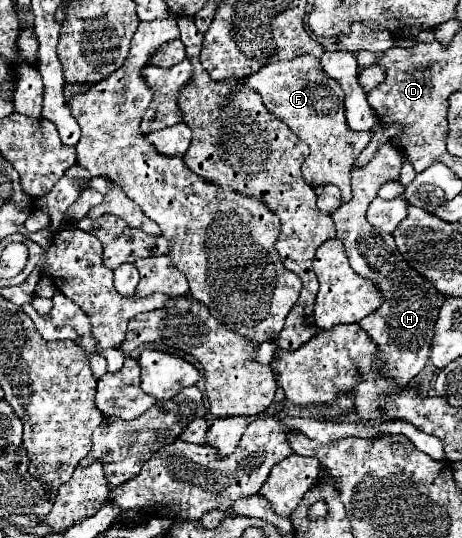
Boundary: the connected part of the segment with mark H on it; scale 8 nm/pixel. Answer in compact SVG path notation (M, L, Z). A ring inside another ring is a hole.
M385 142L375 152L375 158L361 168L351 170L351 188L353 198L347 204L341 204L337 210L331 212L331 218L337 228L337 238L345 246L345 254L349 258L351 268L365 280L373 282L383 294L383 304L375 314L369 314L359 322L359 326L377 342L381 350L381 374L395 378L397 386L407 386L425 366L431 352L431 340L433 340L433 328L439 312L439 292L431 282L423 280L421 274L417 274L415 268L409 266L409 262L401 256L401 252L395 246L395 240L391 234L375 230L367 218L365 210L369 202L377 196L377 190L387 180L397 180L401 172L401 152L391 146L391 142Z

